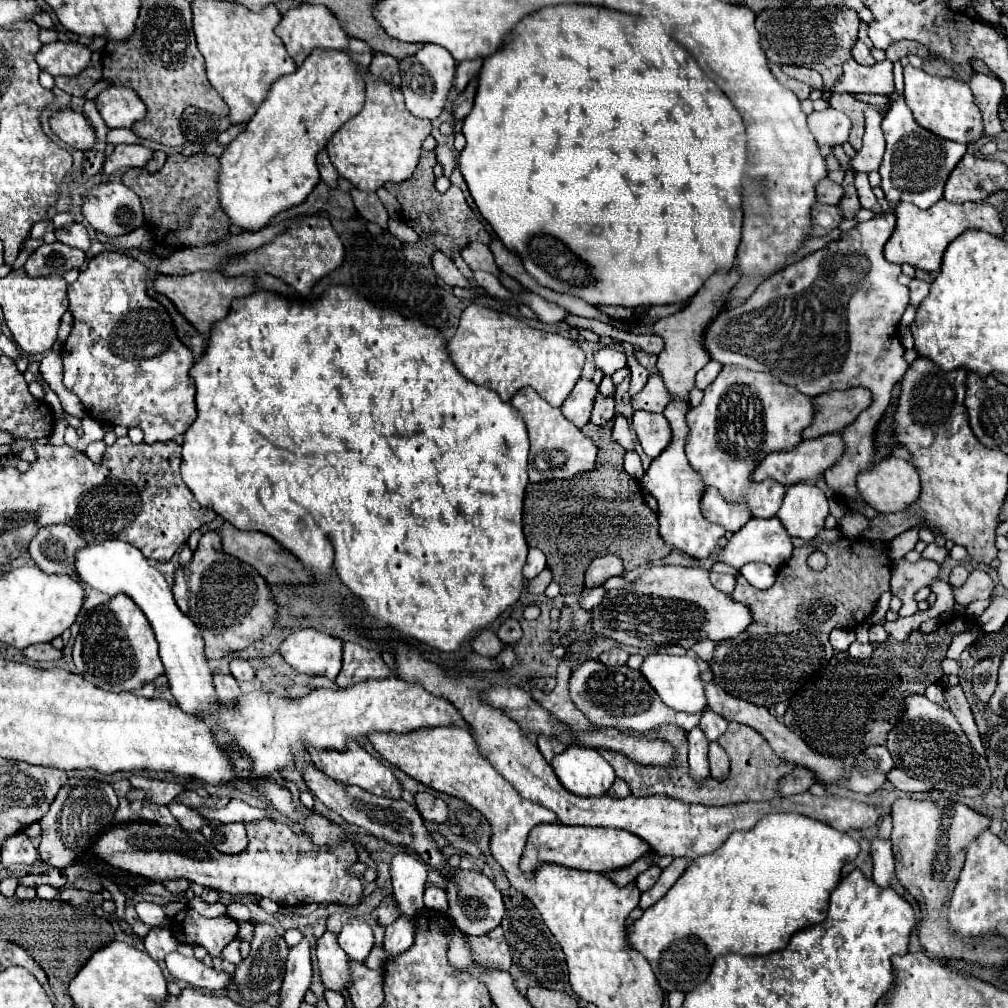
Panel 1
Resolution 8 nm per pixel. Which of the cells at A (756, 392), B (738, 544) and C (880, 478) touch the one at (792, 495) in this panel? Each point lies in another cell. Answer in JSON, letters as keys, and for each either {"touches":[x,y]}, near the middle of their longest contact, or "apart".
{"A":{"touches":[782,501]},"B":{"touches":[784,526]},"C":"apart"}

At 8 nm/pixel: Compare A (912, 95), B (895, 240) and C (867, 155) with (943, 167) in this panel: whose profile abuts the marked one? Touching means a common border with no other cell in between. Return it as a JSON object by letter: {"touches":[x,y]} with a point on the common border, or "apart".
{"A":{"touches":[930,130]},"B":{"touches":[919,206]},"C":{"touches":[883,134]}}

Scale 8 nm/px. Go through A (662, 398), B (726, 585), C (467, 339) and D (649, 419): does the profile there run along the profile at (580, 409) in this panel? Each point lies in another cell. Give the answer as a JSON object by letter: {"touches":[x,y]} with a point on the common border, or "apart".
{"A":"apart","B":"apart","C":{"touches":[570,393]},"D":"apart"}

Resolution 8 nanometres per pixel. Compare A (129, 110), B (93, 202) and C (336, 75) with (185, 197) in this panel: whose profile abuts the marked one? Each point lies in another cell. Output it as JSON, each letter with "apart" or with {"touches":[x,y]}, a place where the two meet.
{"A":"apart","B":{"touches":[138,198]},"C":{"touches":[219,194]}}

